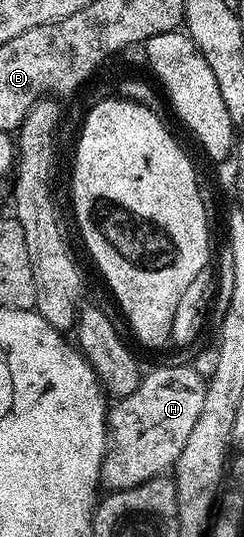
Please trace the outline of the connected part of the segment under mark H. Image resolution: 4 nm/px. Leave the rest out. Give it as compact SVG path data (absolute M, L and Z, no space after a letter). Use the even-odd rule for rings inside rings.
M191 365L160 366L141 377L138 388L125 398L119 399L108 412L108 449L104 452L104 463L100 468L101 483L109 491L134 488L151 478L159 478L175 467L178 456L182 456L182 448L186 448L186 440L194 429L194 424L202 412L202 400L206 379L198 376Z

